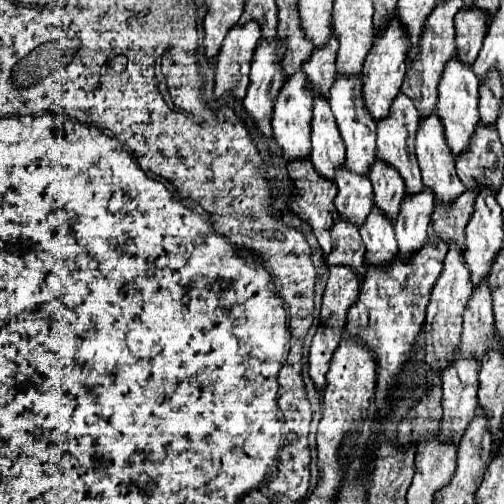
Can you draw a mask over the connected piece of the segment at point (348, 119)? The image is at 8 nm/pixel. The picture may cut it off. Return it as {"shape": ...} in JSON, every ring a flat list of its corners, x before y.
{"shape":[[336,74,336,80,330,88,330,106,336,118,338,130,342,134,342,140,346,144,346,166,356,174,368,174,370,164,376,160,376,122,372,114,368,114,368,108,364,106,360,82,362,82,360,76]]}

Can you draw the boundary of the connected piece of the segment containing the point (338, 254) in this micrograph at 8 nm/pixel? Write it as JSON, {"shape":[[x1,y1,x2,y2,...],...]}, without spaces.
{"shape":[[338,218,330,230,332,252,328,254,328,264,344,264,356,270,364,278,364,242,360,238,358,226,346,218]]}

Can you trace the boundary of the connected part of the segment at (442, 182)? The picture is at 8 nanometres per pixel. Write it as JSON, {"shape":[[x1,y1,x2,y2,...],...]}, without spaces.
{"shape":[[436,112,420,118,420,122,418,122,416,156,418,156,424,186,436,194,436,202,452,202,466,190,464,184,460,182,460,178,456,176,456,170,454,170,456,158,452,158,452,150,448,150,448,144,444,142,444,126,440,126,440,116]]}

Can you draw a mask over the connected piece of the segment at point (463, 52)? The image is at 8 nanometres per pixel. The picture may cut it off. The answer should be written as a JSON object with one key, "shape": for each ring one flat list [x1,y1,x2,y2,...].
{"shape":[[462,8,456,14,456,52,458,58,472,64,480,52,484,34,488,30,488,22,484,22,484,14,472,8]]}

